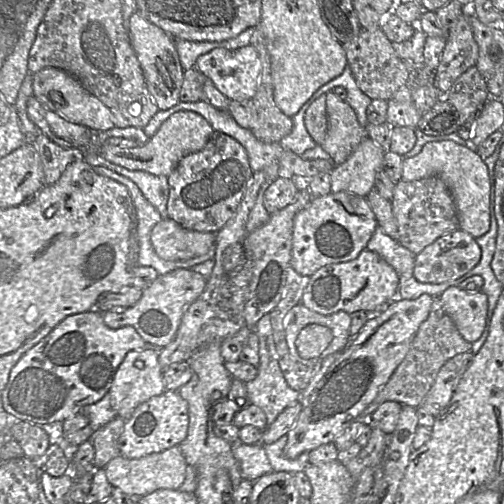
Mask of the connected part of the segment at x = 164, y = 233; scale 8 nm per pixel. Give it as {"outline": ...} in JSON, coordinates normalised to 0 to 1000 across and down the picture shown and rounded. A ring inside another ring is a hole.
{"outline":[[[327,431],[302,454],[300,484],[319,514],[361,518],[403,506],[425,492],[427,464],[369,454]]]}

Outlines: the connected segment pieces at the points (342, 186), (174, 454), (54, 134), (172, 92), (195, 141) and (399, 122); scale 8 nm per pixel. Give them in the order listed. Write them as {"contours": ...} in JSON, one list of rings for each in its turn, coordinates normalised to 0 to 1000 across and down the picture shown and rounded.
{"contours":[[[[726,270],[694,310],[655,341],[657,381],[685,379],[726,391],[742,375],[748,345],[760,337],[764,304],[766,300],[758,292]]],[[[345,885],[274,911],[248,909],[236,901],[206,927],[206,935],[214,954],[234,976],[286,984],[312,972],[355,970],[371,948],[373,929],[357,889]]],[[[65,188],[54,202],[58,236],[77,254],[81,266],[125,294],[177,296],[181,258],[143,244],[93,216]]],[[[276,22],[262,28],[254,48],[258,85],[266,97],[296,185],[317,220],[341,214],[357,202],[355,188],[365,161],[365,145],[347,91],[347,77],[323,58],[284,34]]],[[[363,218],[331,234],[313,260],[286,286],[270,292],[242,292],[202,280],[192,300],[210,317],[256,337],[331,349],[363,312],[399,298],[425,262],[421,248],[401,228]]],[[[810,169],[798,171],[768,202],[766,242],[772,248],[780,252],[827,252],[839,224],[823,212],[817,183]]]]}

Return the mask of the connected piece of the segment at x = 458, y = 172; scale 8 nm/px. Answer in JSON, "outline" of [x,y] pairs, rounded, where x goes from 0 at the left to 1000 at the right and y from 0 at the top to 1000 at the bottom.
{"outline":[[[865,280],[843,286],[831,306],[802,313],[800,359],[825,359],[855,349],[875,353],[895,379],[909,427],[911,454],[940,472],[964,464],[976,440],[976,349],[946,300],[899,280]]]}

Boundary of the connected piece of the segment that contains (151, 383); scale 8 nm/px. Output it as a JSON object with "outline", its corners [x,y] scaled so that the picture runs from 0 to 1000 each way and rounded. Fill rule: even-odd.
{"outline":[[[306,688],[258,696],[236,724],[222,764],[210,784],[216,786],[220,808],[230,825],[252,833],[268,812],[282,800],[315,786],[329,776],[323,756],[323,728],[315,720],[313,696]]]}

